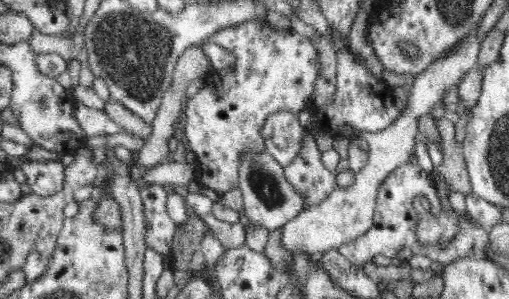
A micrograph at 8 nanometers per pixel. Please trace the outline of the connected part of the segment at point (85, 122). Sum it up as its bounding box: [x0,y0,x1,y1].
[74,101,124,139]

